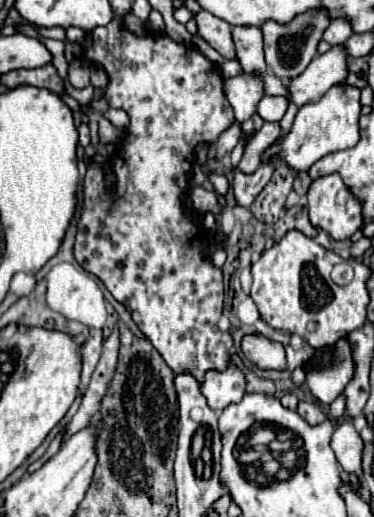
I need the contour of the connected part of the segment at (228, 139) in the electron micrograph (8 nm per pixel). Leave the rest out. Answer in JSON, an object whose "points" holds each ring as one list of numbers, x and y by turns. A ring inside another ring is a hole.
{"points":[[233,123,233,125,219,137,219,141,215,143,215,147,217,147,215,159,221,161,225,155,229,155,229,153,233,151,233,147,239,143,239,139,241,139,241,125,239,125,239,123]]}

